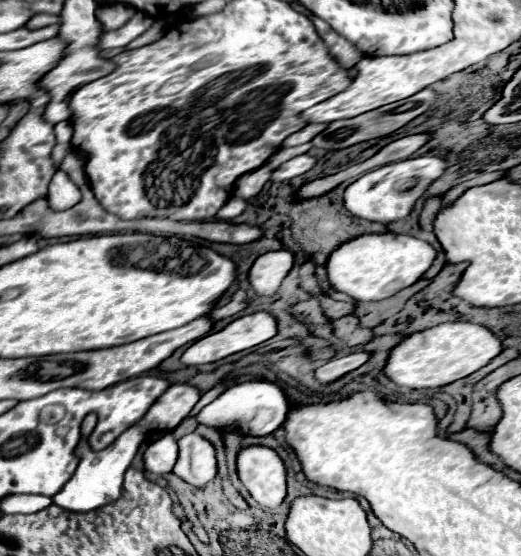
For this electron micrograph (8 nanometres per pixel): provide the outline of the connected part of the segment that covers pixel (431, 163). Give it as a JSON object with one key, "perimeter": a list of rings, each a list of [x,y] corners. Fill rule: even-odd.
{"perimeter":[[[430,155],[378,167],[356,179],[352,185],[348,185],[348,189],[344,191],[344,205],[352,215],[360,219],[378,221],[384,225],[396,219],[404,219],[412,211],[416,199],[444,173],[444,169],[446,169],[446,161]]]}

